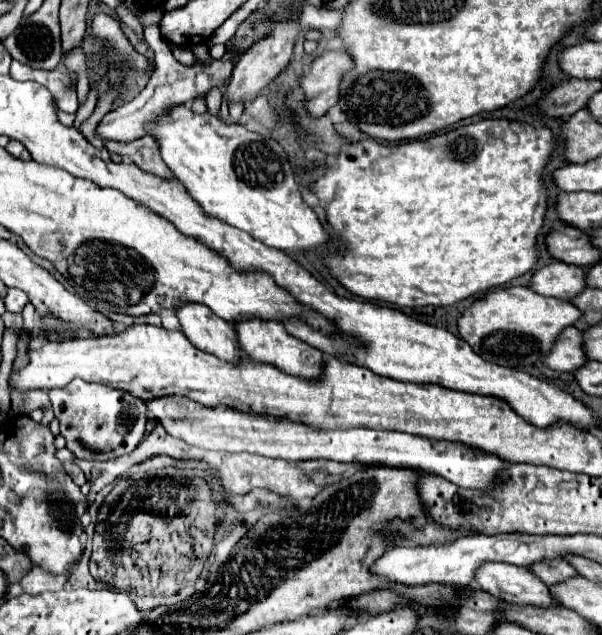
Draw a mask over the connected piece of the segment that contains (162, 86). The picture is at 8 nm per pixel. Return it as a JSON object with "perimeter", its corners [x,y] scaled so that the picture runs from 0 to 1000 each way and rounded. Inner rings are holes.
{"perimeter":[[[261,41],[241,44],[241,63],[244,63],[244,69],[257,79],[257,113],[254,113],[254,120],[251,120],[244,139],[241,139],[231,151],[224,151],[218,161],[204,164],[204,167],[184,173],[184,176],[168,189],[168,195],[164,195],[164,211],[168,211],[171,220],[218,224],[218,220],[228,220],[228,217],[241,214],[241,211],[244,211],[244,208],[241,208],[241,195],[251,192],[251,189],[257,189],[257,183],[267,183],[267,180],[271,180],[281,167],[287,167],[287,164],[307,164],[307,161],[327,154],[327,148],[344,148],[344,142],[354,139],[354,132],[367,132],[367,135],[370,135],[374,123],[384,117],[384,107],[387,107],[387,101],[384,101],[387,85],[384,85],[384,82],[377,82],[367,94],[354,94],[354,91],[347,88],[344,72],[334,69],[334,72],[327,72],[327,76],[321,79],[321,85],[327,88],[327,101],[324,101],[321,107],[314,107],[314,104],[297,101],[297,98],[287,91],[284,79],[277,76],[277,69],[271,66],[264,47],[261,47]]]}

